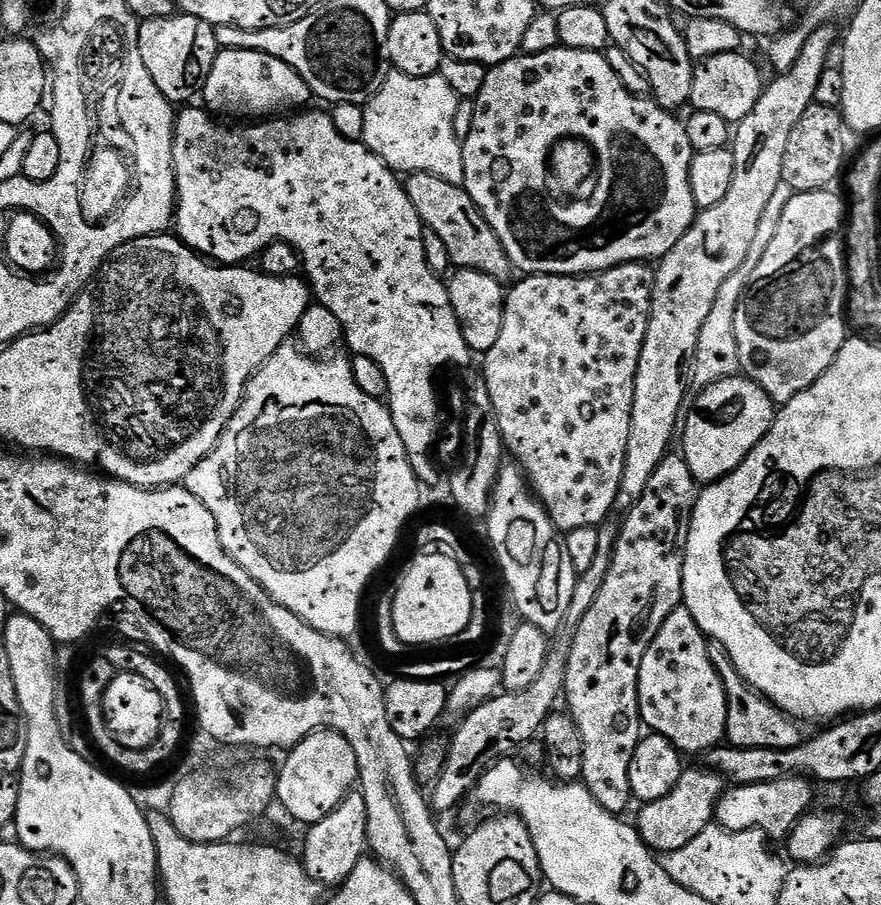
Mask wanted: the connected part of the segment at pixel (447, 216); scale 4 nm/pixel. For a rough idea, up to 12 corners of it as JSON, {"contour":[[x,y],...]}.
{"contour":[[411,173],[425,228],[457,269],[501,282],[514,269],[464,187]]}

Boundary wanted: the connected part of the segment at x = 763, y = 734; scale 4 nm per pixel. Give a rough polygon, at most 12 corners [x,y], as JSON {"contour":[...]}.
{"contour":[[709,640],[710,662],[728,699],[726,740],[734,748],[786,750],[805,725],[738,674]]}

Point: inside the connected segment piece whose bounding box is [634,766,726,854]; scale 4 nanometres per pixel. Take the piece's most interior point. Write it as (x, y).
(676, 819)

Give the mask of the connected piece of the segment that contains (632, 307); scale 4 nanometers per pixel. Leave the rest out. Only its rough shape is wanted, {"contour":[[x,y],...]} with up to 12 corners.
{"contour":[[528,274],[482,375],[561,533],[620,493],[656,274]]}

